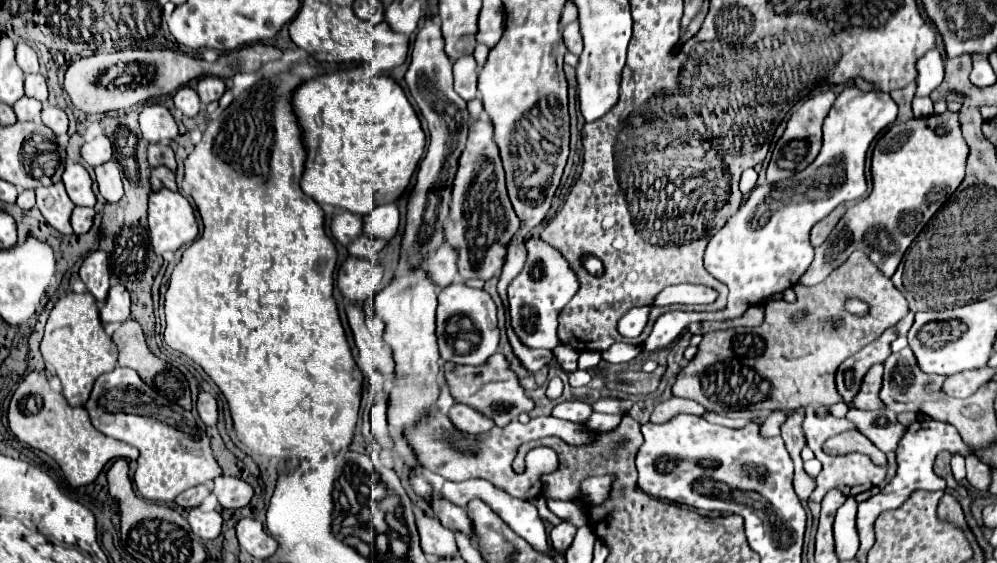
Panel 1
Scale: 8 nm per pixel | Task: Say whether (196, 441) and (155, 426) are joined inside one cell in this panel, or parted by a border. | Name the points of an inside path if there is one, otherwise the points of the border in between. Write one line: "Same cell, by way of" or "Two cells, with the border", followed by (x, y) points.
Same cell, by way of (175, 435)

